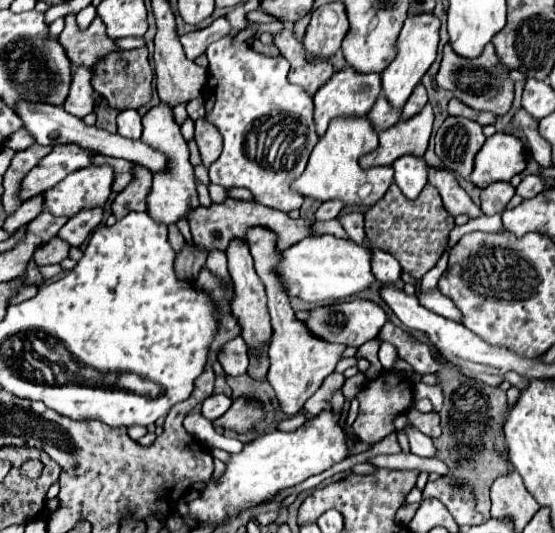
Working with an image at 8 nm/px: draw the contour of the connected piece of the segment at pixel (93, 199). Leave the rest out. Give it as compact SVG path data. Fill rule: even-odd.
M88 165L66 175L56 187L42 193L44 207L54 217L74 217L82 209L104 207L112 193L114 169L110 165Z

